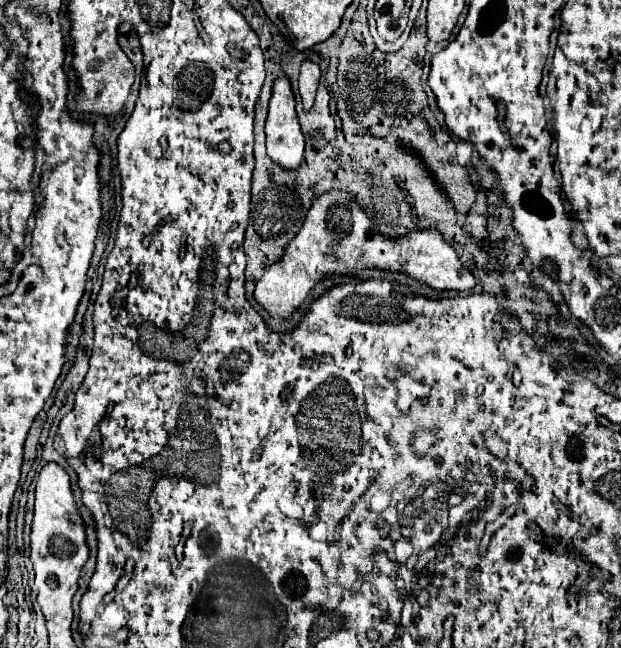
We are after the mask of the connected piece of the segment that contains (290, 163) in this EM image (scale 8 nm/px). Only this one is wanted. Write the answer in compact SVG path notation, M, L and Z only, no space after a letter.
M275 79L267 107L267 153L281 167L295 169L303 159L305 139L295 113L295 97L289 79Z

